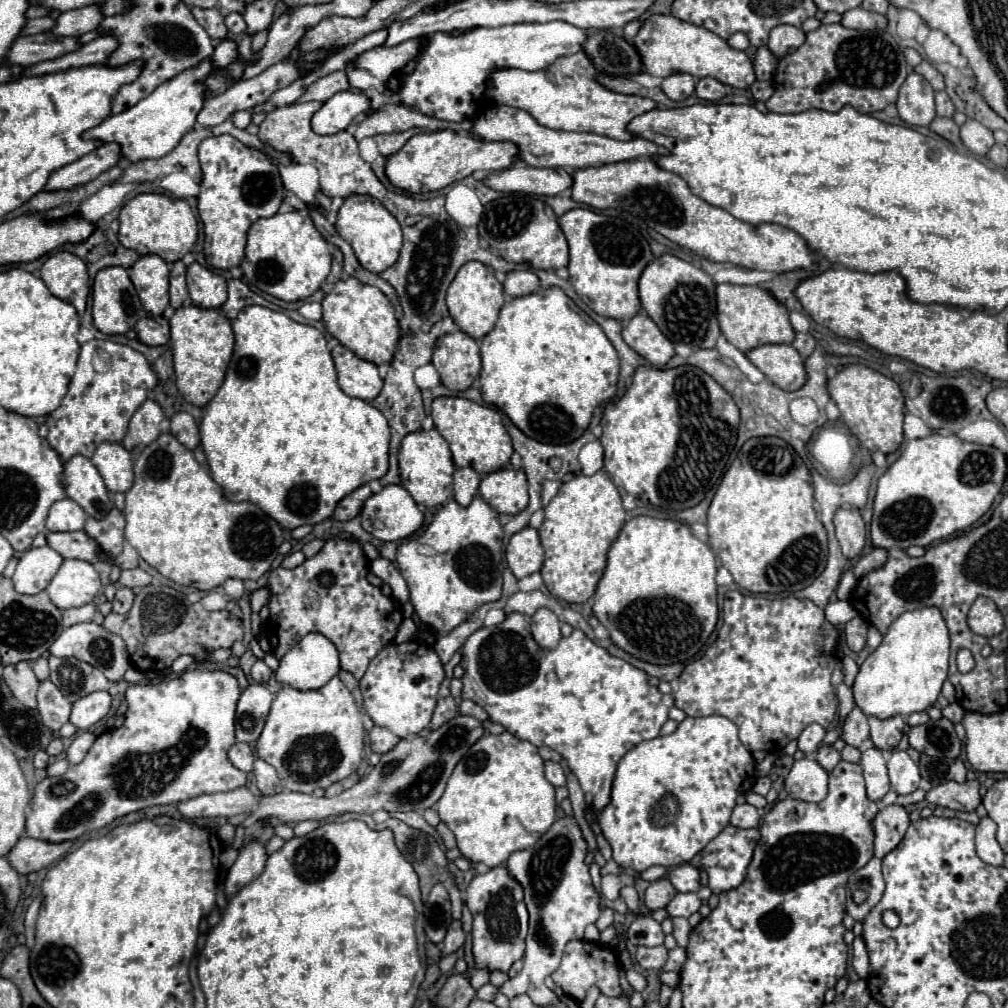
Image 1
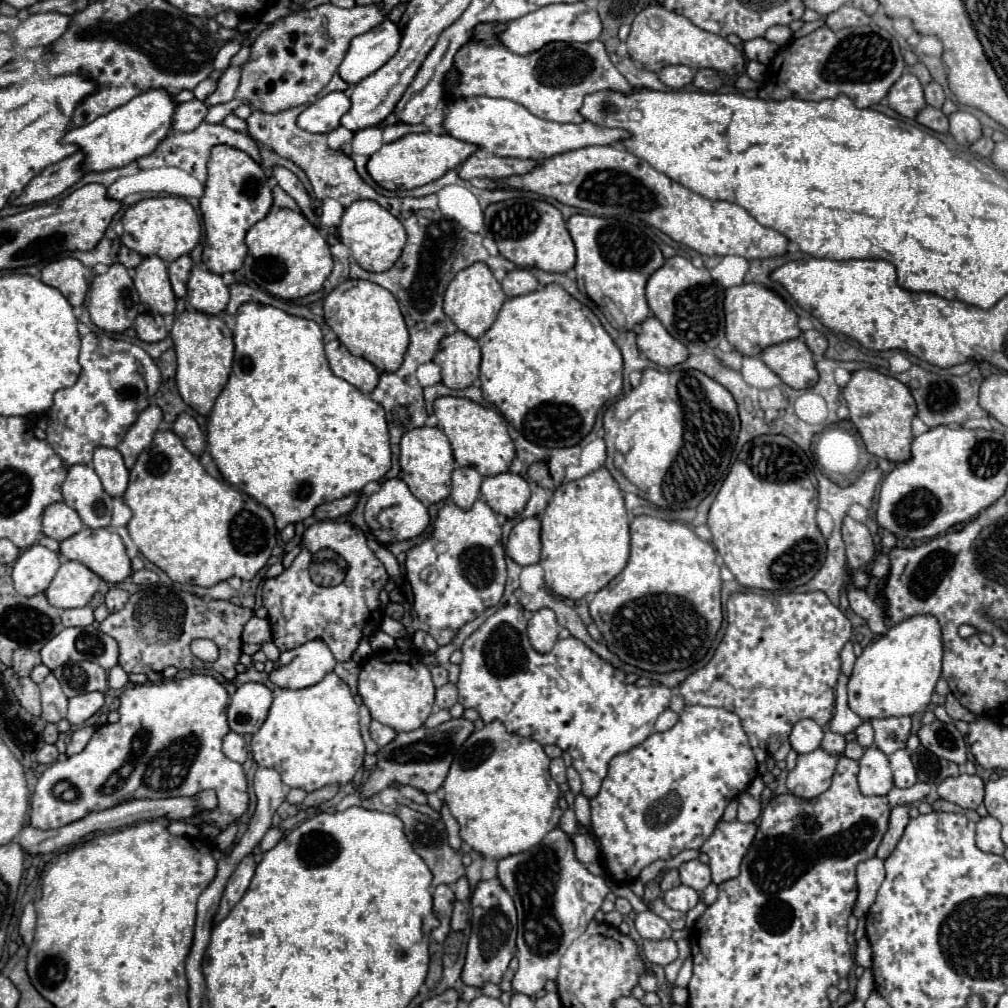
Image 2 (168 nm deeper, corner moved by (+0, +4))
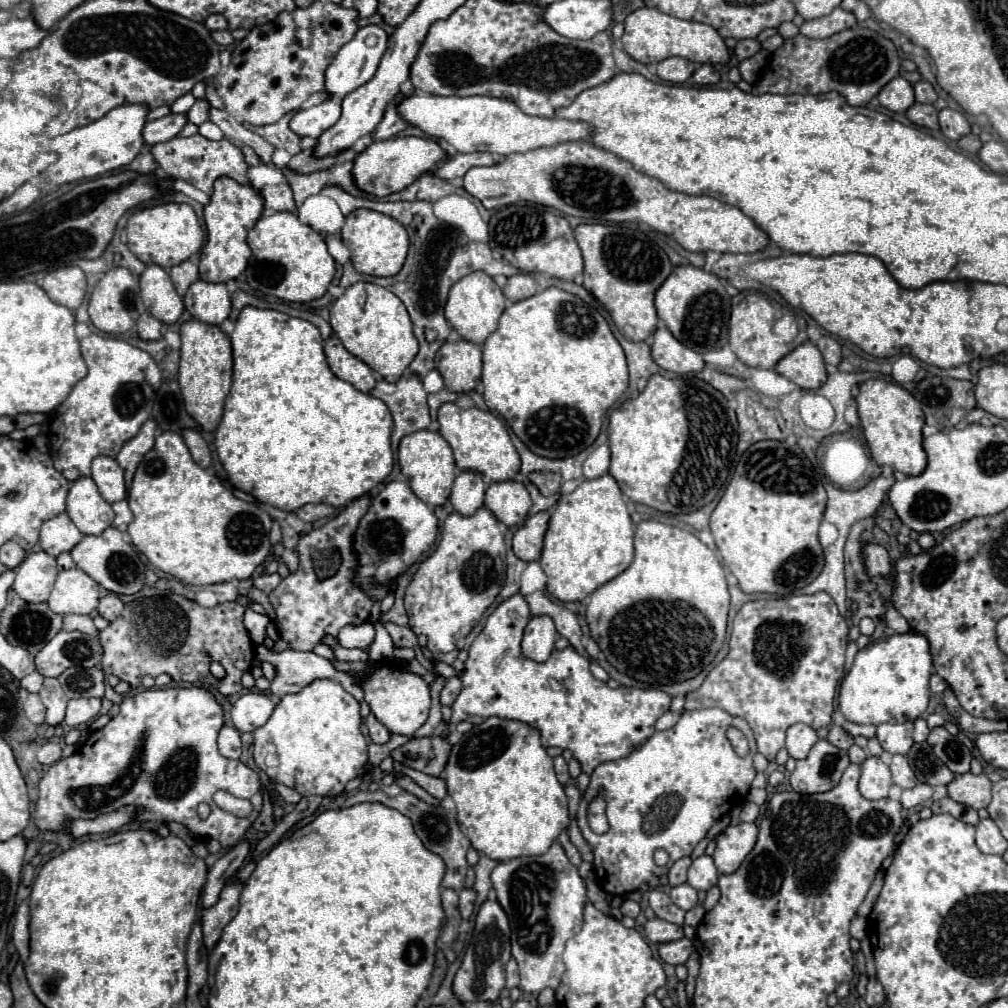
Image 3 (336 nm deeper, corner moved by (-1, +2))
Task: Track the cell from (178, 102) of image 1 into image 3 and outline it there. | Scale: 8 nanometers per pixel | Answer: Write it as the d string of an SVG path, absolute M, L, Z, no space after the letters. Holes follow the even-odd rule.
M122 105L112 109L108 115L104 115L98 121L92 121L84 127L76 127L66 135L58 135L48 141L46 149L54 151L58 159L48 165L42 175L34 177L30 183L36 185L62 185L62 183L72 183L78 179L90 179L96 175L104 175L106 171L114 171L122 165L128 165L142 149L142 127L146 123L148 115L146 105Z

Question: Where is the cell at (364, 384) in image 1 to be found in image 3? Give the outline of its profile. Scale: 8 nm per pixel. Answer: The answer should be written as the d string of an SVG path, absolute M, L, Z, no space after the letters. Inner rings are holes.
M332 335L330 339L324 341L324 353L326 353L328 367L332 369L332 373L338 379L354 385L362 393L372 391L372 387L376 385L374 371L364 361L360 361L352 353L348 353L336 335Z

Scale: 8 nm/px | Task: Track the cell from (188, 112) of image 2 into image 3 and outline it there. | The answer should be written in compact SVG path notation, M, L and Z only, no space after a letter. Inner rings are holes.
M166 115L162 119L156 121L148 121L142 129L142 139L148 147L156 145L156 143L164 143L170 141L172 137L178 135L178 131L186 125L186 115Z

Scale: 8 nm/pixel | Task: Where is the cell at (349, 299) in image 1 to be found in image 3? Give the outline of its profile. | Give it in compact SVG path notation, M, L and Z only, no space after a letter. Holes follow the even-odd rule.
M358 281L348 287L330 307L330 325L342 345L386 381L398 381L418 353L418 341L412 333L412 321L406 307L394 293L374 283Z

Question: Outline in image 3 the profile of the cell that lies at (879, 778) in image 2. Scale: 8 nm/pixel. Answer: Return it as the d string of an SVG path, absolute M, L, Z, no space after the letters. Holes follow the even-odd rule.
M868 757L862 763L860 793L866 799L884 799L888 797L890 785L892 785L892 777L888 765L880 757Z

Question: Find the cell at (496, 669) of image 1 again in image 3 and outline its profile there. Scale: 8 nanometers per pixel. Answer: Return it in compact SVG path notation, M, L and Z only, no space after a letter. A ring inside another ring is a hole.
M516 593L514 597L502 601L492 615L486 621L486 627L482 633L476 637L468 651L466 667L462 673L462 691L458 699L452 705L452 725L460 721L470 721L472 725L480 725L488 717L496 715L502 719L516 719L524 721L536 729L540 729L542 735L542 745L544 747L560 747L560 749L570 749L574 757L580 761L582 771L588 775L598 767L600 763L616 761L622 757L628 757L638 745L642 745L652 733L654 733L654 723L656 719L668 711L672 697L666 695L664 691L654 688L639 687L618 687L612 689L596 681L590 673L590 661L582 655L578 655L572 647L566 647L564 651L554 651L548 661L536 663L528 657L522 655L520 651L520 641L522 641L522 631L524 625L530 619L530 609L524 599L524 595Z

